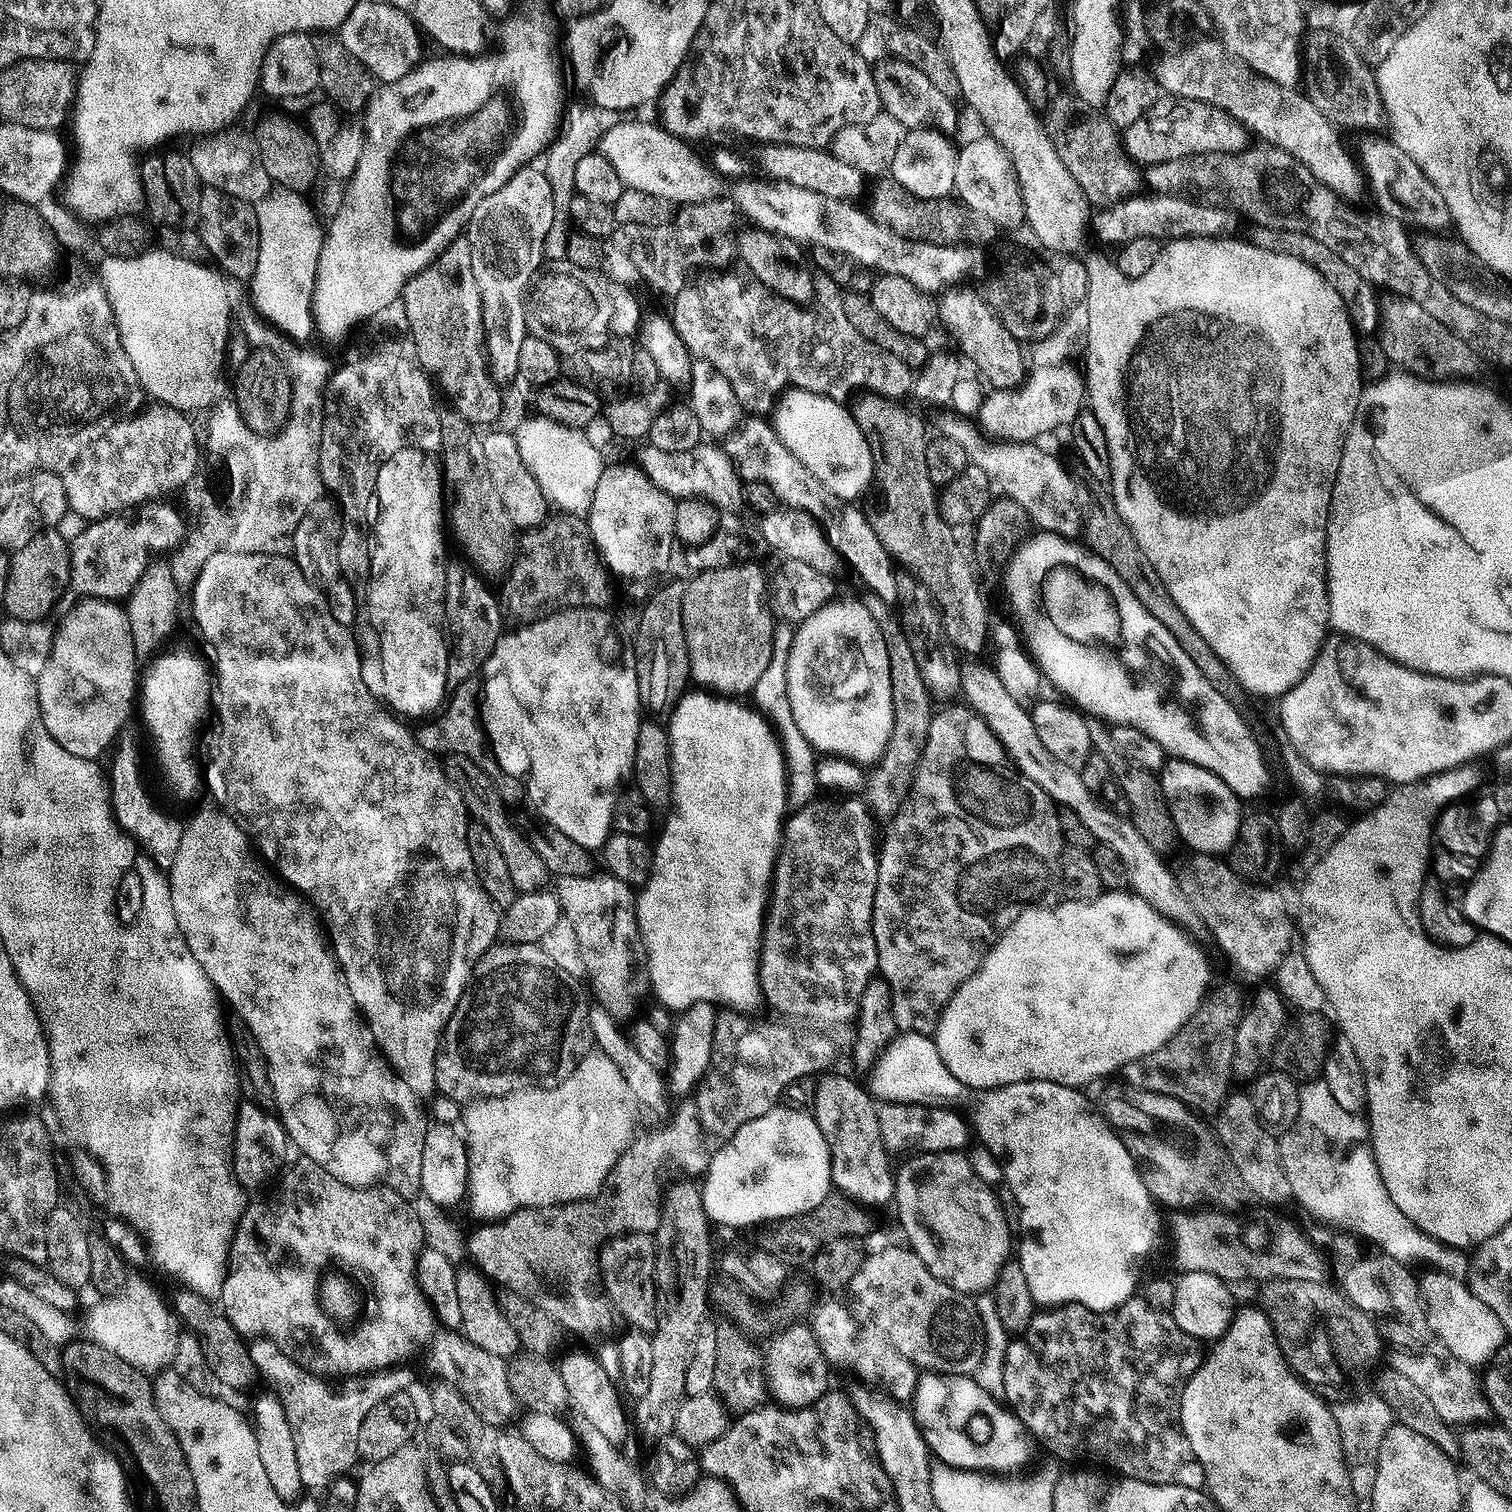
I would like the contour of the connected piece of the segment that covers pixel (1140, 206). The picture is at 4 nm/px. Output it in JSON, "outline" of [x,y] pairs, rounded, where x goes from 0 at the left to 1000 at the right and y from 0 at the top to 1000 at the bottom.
{"outline":[[[752,128],[746,132],[735,135],[733,138],[728,138],[722,144],[722,153],[725,153],[733,161],[740,163],[744,159],[760,156],[765,160],[772,159],[773,157],[807,157],[814,149],[815,146],[813,138],[803,135],[792,135],[788,132],[783,132],[781,130],[769,130],[767,128]]]}

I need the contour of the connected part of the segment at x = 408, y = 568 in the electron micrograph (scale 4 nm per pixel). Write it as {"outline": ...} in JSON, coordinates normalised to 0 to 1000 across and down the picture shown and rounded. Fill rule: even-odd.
{"outline":[[[267,296],[254,306],[253,311],[250,311],[247,333],[251,337],[249,339],[249,357],[247,354],[245,360],[246,371],[242,395],[242,407],[246,409],[246,413],[251,420],[251,447],[254,449],[253,465],[265,474],[280,474],[278,475],[285,474],[294,465],[295,458],[298,455],[298,426],[295,423],[294,409],[295,328],[294,326],[294,328],[291,326],[292,312],[289,305],[282,304],[280,302],[282,301],[278,297]]]}

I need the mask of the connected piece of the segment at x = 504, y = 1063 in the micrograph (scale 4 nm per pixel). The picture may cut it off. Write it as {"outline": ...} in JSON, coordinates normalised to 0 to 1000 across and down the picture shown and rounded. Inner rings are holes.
{"outline":[[[335,623],[326,624],[322,631],[315,636],[315,642],[310,652],[310,655],[303,663],[298,676],[294,679],[291,696],[288,698],[288,722],[292,725],[301,726],[304,725],[304,722],[308,722],[310,726],[319,726],[334,725],[336,722],[341,722],[350,718],[366,720],[367,717],[372,716],[383,705],[385,700],[393,693],[391,679],[389,675],[390,659],[389,661],[388,657],[384,654],[384,650],[384,649],[382,646],[374,644],[374,642],[372,642],[369,639],[369,636],[366,636],[364,631],[361,631],[357,624],[337,624]]]}

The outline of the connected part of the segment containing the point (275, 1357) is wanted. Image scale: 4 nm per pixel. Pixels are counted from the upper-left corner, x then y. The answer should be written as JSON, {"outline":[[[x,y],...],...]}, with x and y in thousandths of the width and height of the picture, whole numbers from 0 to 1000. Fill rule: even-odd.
{"outline":[[[169,885],[164,889],[164,895],[167,901],[169,903],[169,907],[174,910],[178,915],[179,920],[187,927],[187,933],[189,933],[189,940],[192,942],[192,948],[194,950],[194,962],[197,964],[197,975],[199,982],[202,985],[212,984],[216,985],[220,979],[226,978],[233,971],[233,968],[236,968],[235,954],[237,952],[237,946],[239,943],[239,940],[242,938],[242,935],[250,930],[255,925],[263,922],[268,917],[269,910],[265,906],[249,906],[243,909],[239,909],[230,912],[222,918],[222,915],[218,914],[215,911],[208,910],[204,907],[199,902],[194,901],[181,888],[174,885]]]}

